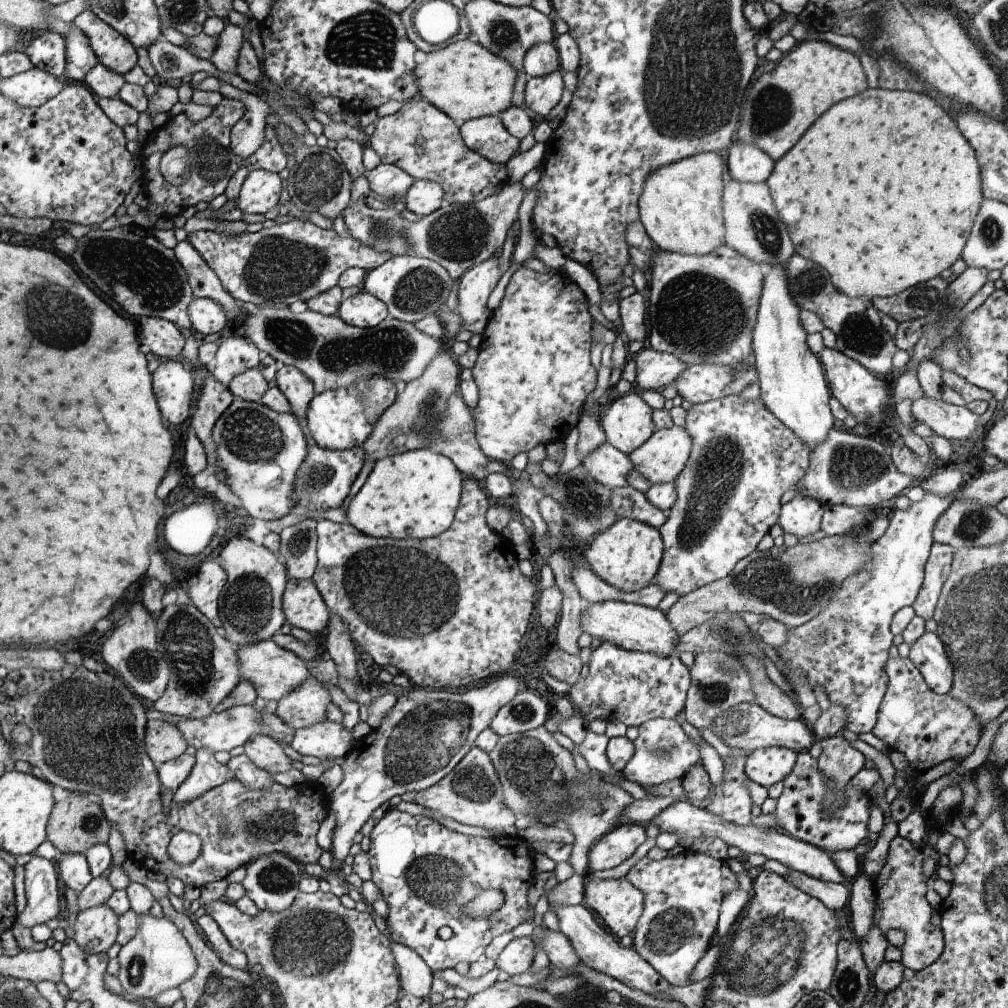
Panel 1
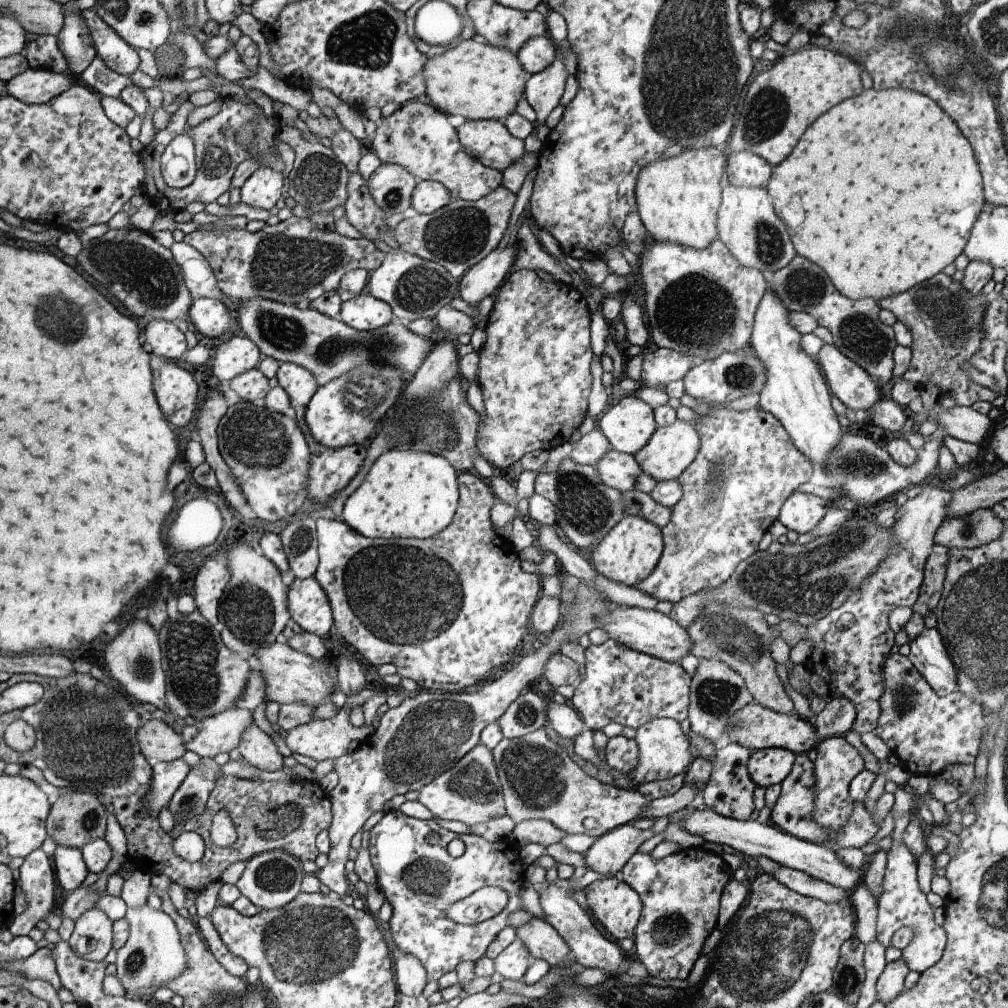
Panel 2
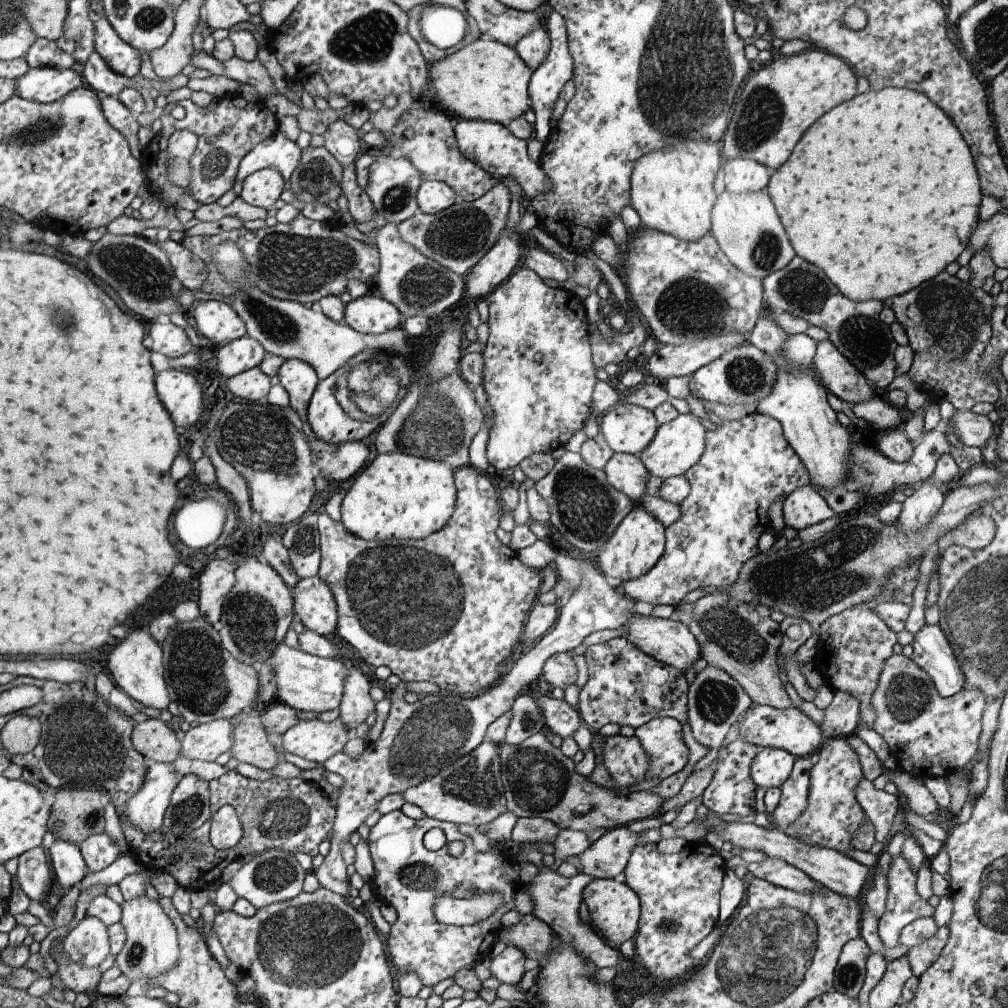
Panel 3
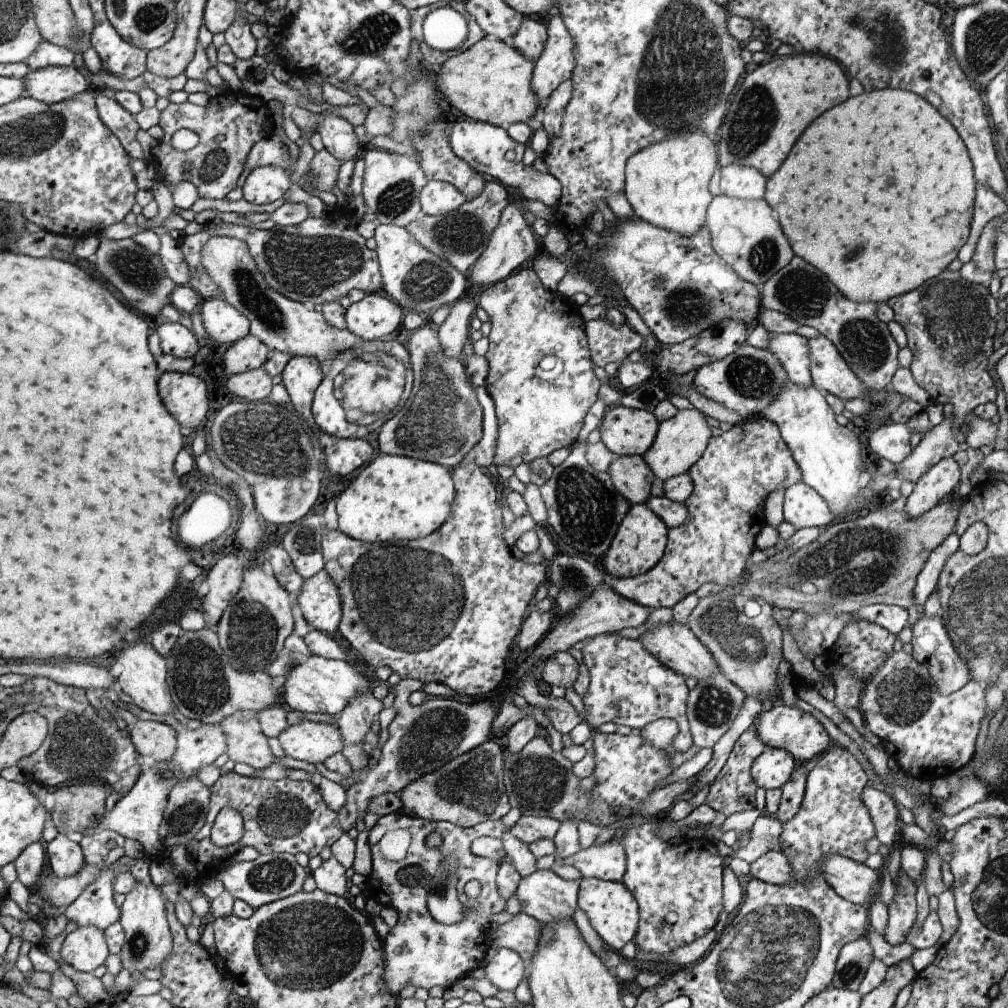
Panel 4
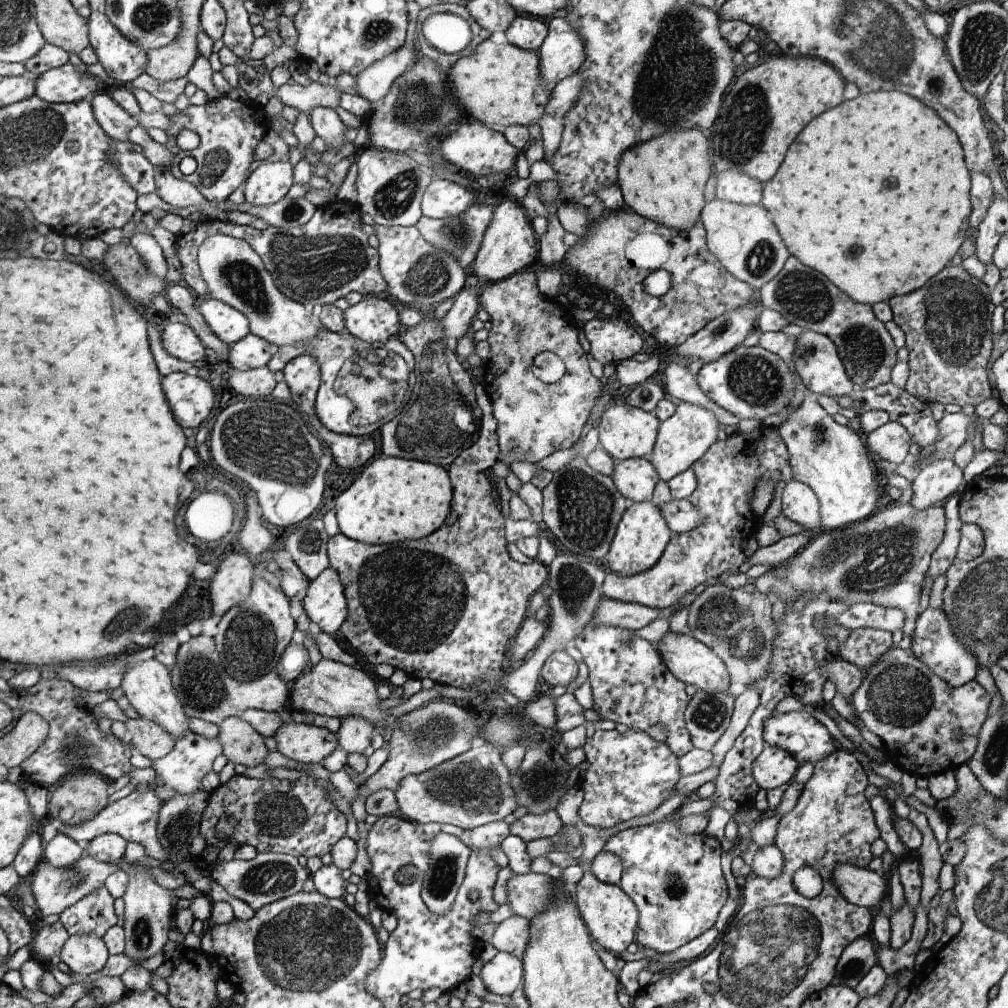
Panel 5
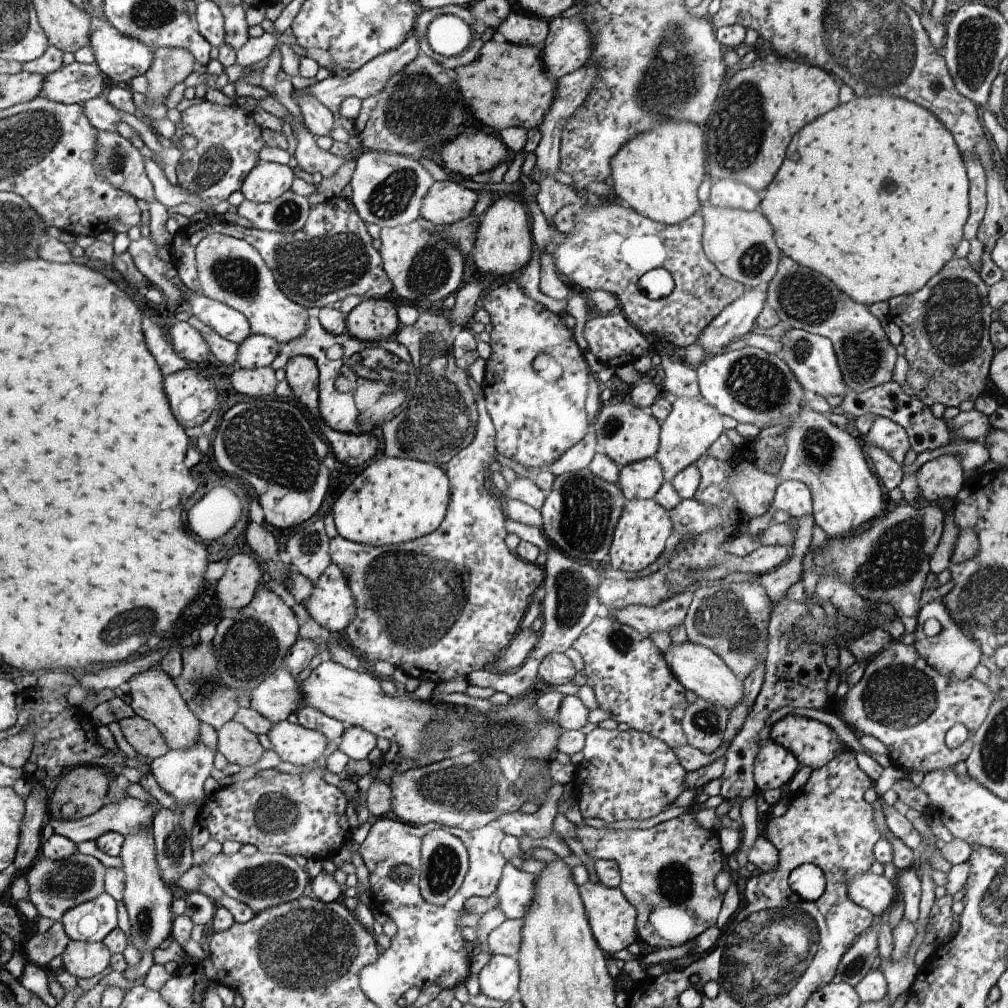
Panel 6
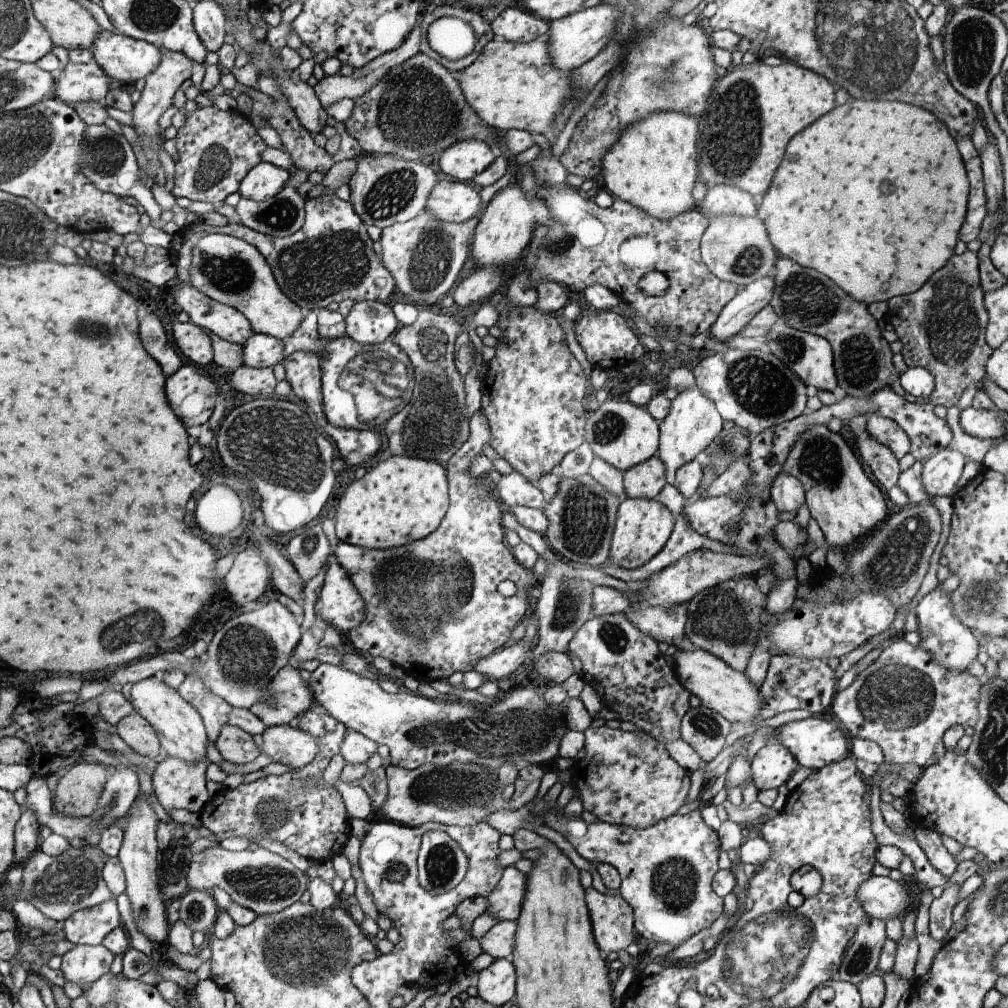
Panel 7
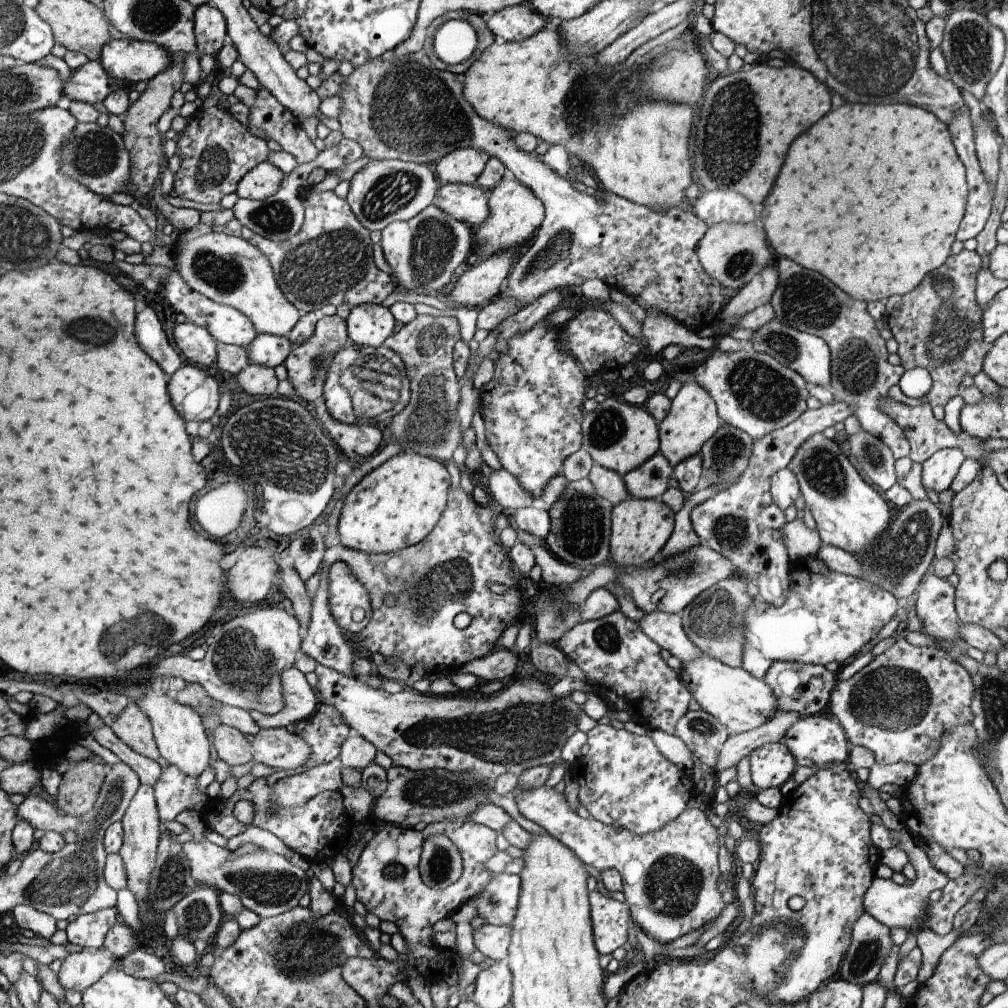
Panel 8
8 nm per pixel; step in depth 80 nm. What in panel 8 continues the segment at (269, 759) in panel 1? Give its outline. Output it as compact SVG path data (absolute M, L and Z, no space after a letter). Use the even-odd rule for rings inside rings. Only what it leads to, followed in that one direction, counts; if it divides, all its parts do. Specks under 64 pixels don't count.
M221 724L214 729L213 738L216 754L225 763L246 764L253 760L255 754L253 744L250 744L236 727L230 728Z

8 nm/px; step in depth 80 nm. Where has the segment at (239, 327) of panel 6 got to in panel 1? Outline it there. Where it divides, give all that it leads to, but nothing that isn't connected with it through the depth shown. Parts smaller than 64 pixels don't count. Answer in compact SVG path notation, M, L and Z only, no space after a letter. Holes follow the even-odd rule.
M195 297L188 312L192 328L200 334L214 334L226 326L226 311L212 299Z

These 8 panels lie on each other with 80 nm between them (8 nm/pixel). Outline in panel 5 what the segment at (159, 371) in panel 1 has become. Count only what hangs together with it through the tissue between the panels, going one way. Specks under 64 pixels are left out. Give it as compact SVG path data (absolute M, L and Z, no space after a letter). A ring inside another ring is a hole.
M175 372L163 378L164 394L175 418L184 428L198 428L214 406L214 392L206 380Z

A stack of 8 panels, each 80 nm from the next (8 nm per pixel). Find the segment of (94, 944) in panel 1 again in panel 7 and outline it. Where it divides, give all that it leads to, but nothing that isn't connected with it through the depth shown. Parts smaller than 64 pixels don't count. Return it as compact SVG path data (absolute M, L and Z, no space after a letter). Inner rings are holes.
M102 943L99 945L74 945L63 954L61 970L66 980L81 986L97 981L111 967L115 954Z

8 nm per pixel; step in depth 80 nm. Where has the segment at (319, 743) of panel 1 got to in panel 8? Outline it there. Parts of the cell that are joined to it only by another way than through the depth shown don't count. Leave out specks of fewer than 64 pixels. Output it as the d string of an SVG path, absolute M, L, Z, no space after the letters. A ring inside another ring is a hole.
M286 727L260 729L255 737L253 759L277 770L300 770L311 756L311 746Z

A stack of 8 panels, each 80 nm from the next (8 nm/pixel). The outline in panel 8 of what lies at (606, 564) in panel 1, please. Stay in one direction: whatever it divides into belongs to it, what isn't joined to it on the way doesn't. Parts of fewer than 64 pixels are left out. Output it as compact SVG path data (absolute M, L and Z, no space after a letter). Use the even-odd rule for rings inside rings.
M630 496L614 506L611 512L610 562L620 567L640 567L652 560L668 542L674 526L674 513L659 499L637 499Z

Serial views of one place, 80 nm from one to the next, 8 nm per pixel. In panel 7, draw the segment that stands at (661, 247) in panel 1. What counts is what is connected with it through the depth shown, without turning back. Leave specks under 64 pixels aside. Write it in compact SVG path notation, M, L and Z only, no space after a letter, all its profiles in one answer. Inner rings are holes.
M658 111L624 130L623 136L603 158L603 187L618 197L641 208L655 219L673 219L695 207L692 188L700 180L698 166L698 124L690 115L674 111Z

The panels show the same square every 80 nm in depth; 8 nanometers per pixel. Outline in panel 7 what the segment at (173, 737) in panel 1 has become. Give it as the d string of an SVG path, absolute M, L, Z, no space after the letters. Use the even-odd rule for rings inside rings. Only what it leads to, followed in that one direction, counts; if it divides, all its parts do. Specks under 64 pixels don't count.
M134 710L117 722L116 726L118 734L134 752L155 760L161 758L160 738L158 738L155 727L143 715Z

